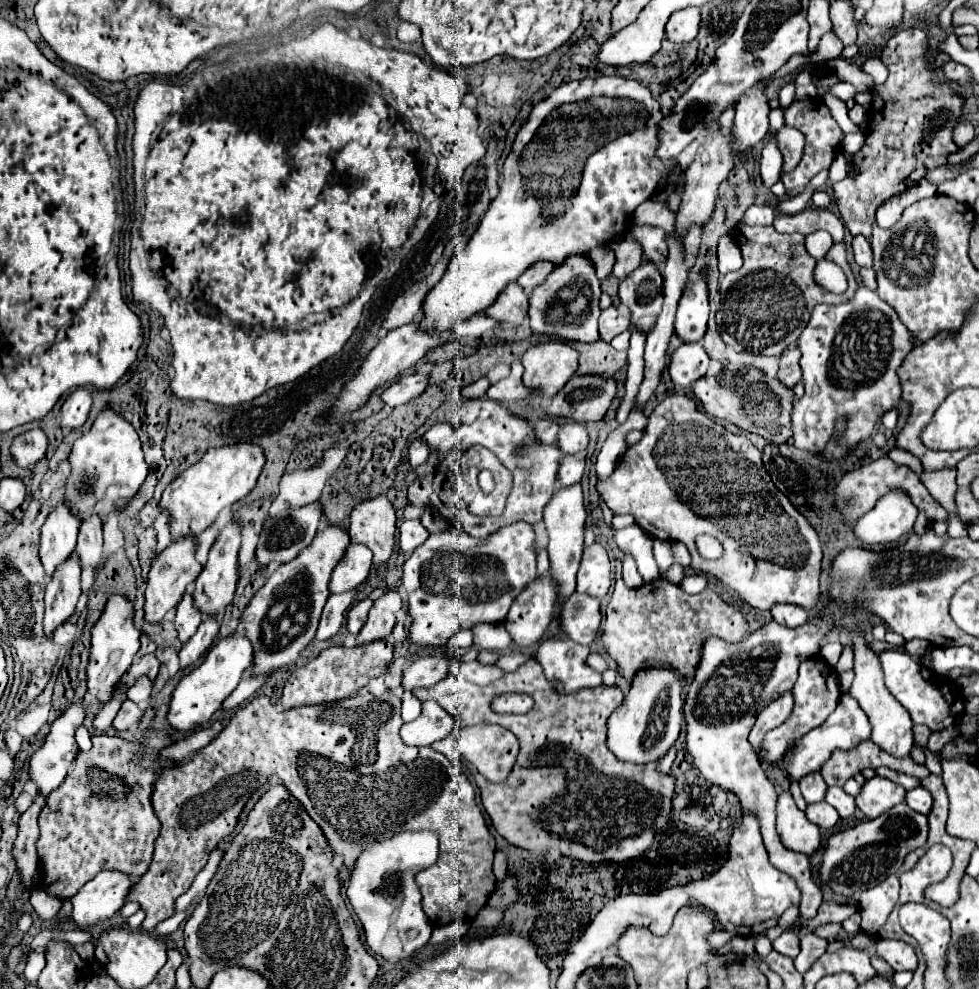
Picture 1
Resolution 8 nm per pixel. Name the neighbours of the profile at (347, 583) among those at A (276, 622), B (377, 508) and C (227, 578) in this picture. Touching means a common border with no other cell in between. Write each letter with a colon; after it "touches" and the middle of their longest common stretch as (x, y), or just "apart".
A: touches (334, 567)
B: touches (366, 546)
C: apart

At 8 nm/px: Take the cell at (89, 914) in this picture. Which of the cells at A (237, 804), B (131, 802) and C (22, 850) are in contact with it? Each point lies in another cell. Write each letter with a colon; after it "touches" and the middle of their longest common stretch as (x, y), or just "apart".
A: touches (128, 891)
B: touches (102, 871)
C: apart

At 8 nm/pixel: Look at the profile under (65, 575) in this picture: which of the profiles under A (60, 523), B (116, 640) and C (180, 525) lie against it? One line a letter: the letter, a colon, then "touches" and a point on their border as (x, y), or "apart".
A: touches (57, 566)
B: apart
C: apart

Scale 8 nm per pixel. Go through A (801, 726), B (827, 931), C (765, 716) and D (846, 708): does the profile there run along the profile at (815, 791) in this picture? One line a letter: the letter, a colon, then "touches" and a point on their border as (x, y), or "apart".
A: apart
B: apart
C: apart
D: touches (807, 774)

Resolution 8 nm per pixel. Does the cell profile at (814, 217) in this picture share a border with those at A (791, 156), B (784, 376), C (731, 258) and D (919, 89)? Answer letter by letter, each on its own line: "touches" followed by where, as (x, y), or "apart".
A: apart
B: apart
C: apart
D: touches (842, 220)

